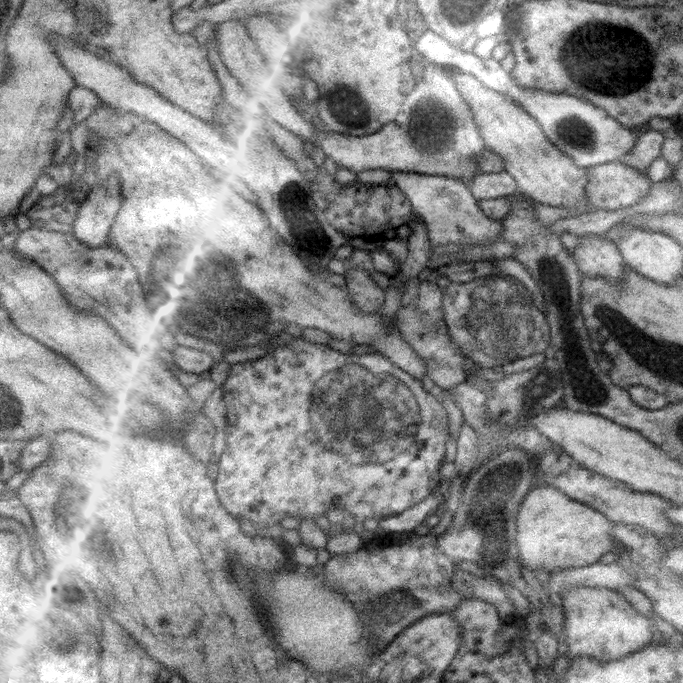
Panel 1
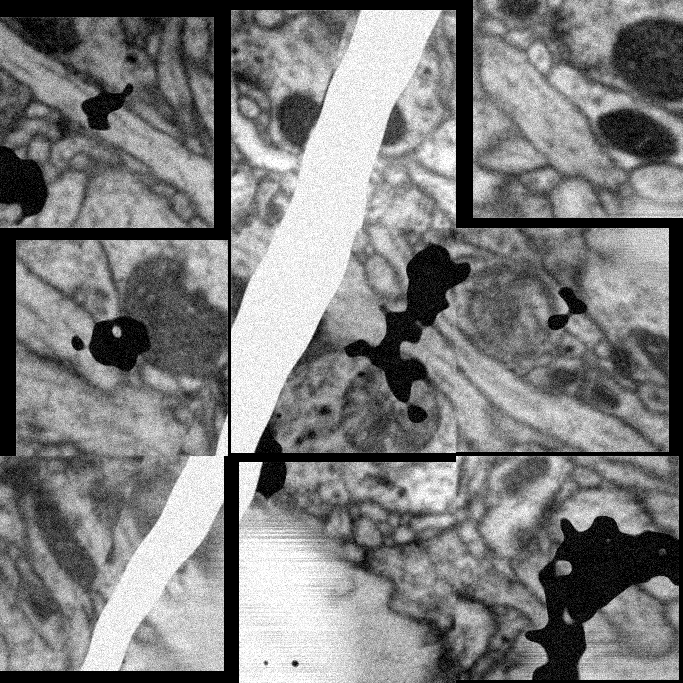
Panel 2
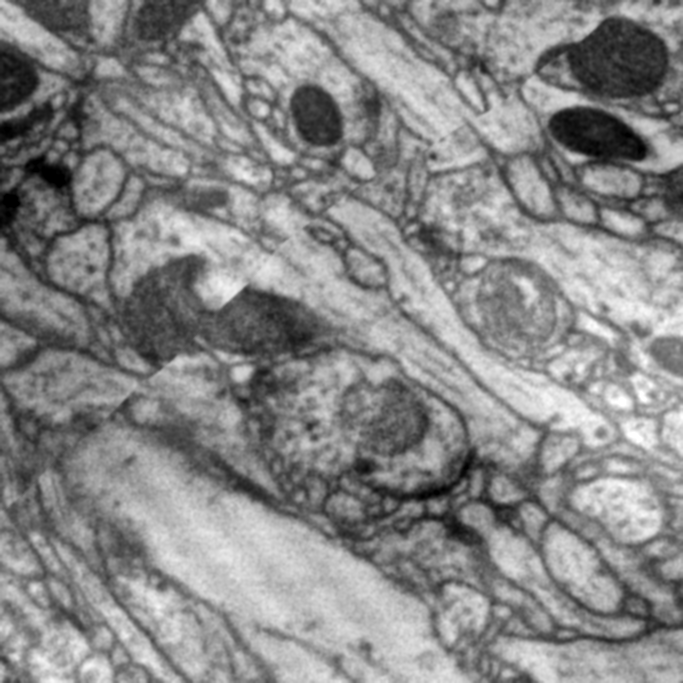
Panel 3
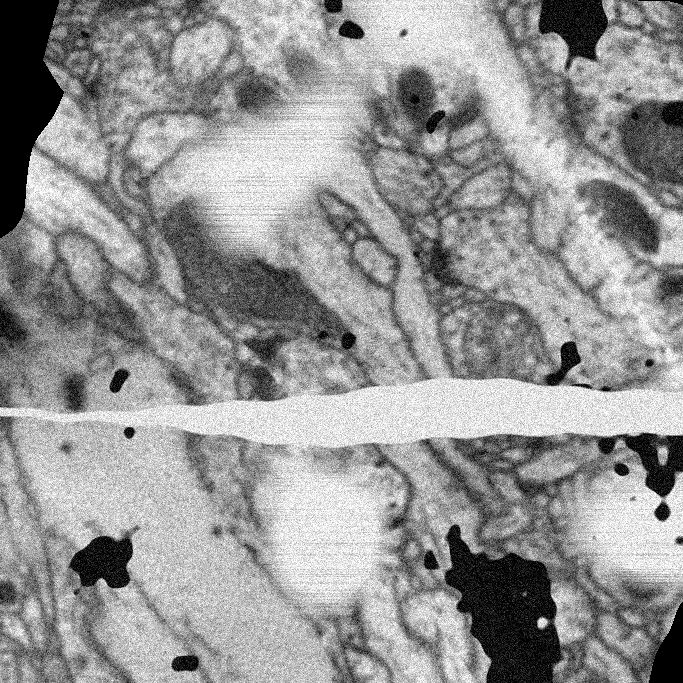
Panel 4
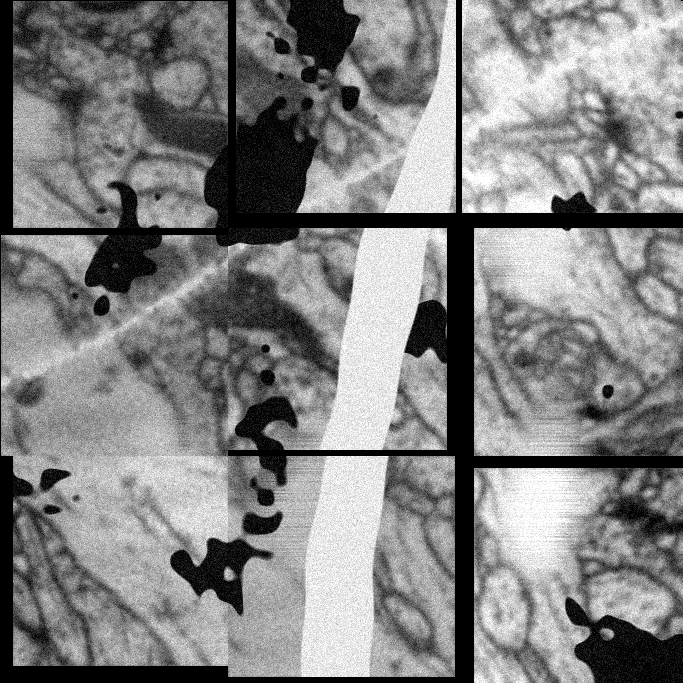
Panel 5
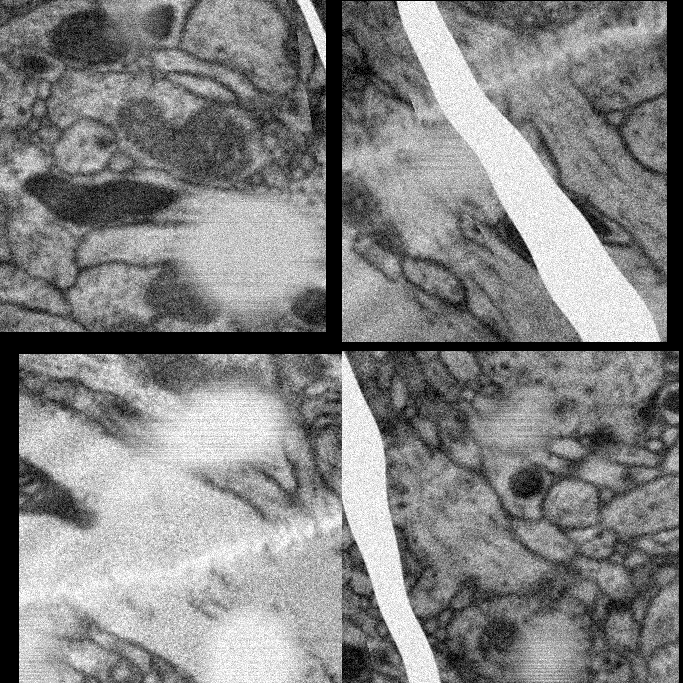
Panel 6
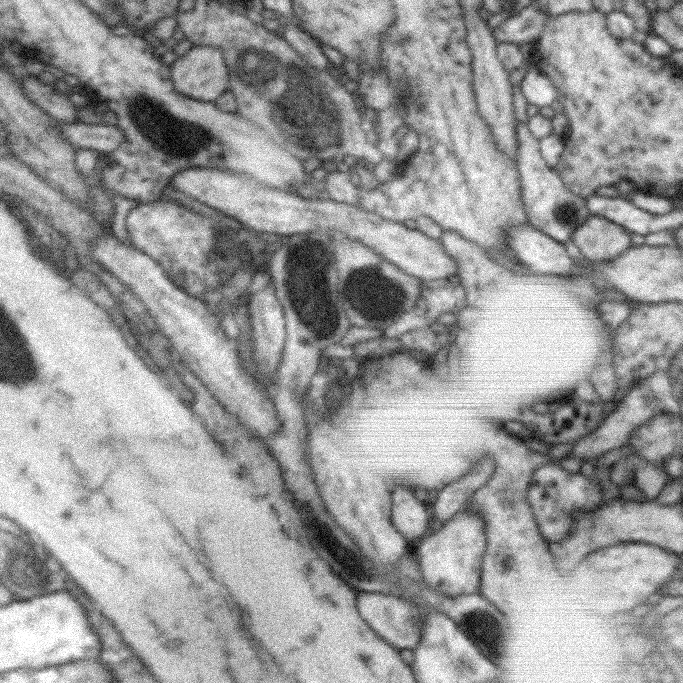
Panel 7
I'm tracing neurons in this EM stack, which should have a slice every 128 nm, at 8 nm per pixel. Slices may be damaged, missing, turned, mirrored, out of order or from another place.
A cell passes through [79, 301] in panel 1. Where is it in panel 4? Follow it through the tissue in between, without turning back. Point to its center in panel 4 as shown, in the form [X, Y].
[155, 140]

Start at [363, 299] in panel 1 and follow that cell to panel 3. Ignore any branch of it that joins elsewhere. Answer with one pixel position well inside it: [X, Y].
[363, 269]

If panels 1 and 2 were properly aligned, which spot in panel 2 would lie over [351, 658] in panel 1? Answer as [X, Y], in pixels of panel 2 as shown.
[386, 666]

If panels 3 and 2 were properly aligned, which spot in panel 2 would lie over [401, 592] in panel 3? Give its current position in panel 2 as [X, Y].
[424, 604]

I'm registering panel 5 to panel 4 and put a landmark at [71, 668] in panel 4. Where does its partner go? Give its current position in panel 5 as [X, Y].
[70, 600]

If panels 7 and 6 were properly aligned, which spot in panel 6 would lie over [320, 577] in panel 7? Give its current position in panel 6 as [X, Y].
[366, 254]

